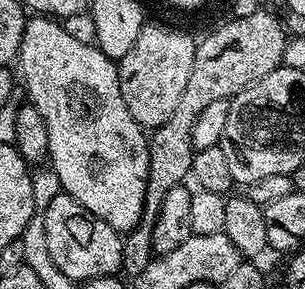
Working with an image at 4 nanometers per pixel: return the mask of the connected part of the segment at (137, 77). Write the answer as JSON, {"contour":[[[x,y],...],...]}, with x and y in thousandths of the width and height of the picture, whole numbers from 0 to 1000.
{"contour":[[[482,80],[462,121],[449,121],[436,163],[423,163],[423,176],[384,215],[397,343],[410,343],[423,398],[436,398],[469,450],[502,453],[528,439],[554,415],[554,398],[567,398],[580,356],[593,356],[607,287],[620,287],[620,246],[633,246],[643,152],[643,131],[587,100]]]}

